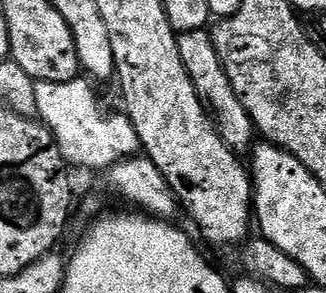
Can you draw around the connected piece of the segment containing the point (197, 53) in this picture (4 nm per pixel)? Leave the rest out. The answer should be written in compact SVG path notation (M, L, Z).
M206 28L190 30L188 33L180 32L178 38L177 51L181 51L181 63L185 63L185 71L197 91L197 99L201 99L205 111L215 124L215 130L236 155L246 154L256 140L257 130L241 99L237 99L233 83L229 83L229 75L213 47L210 32Z

